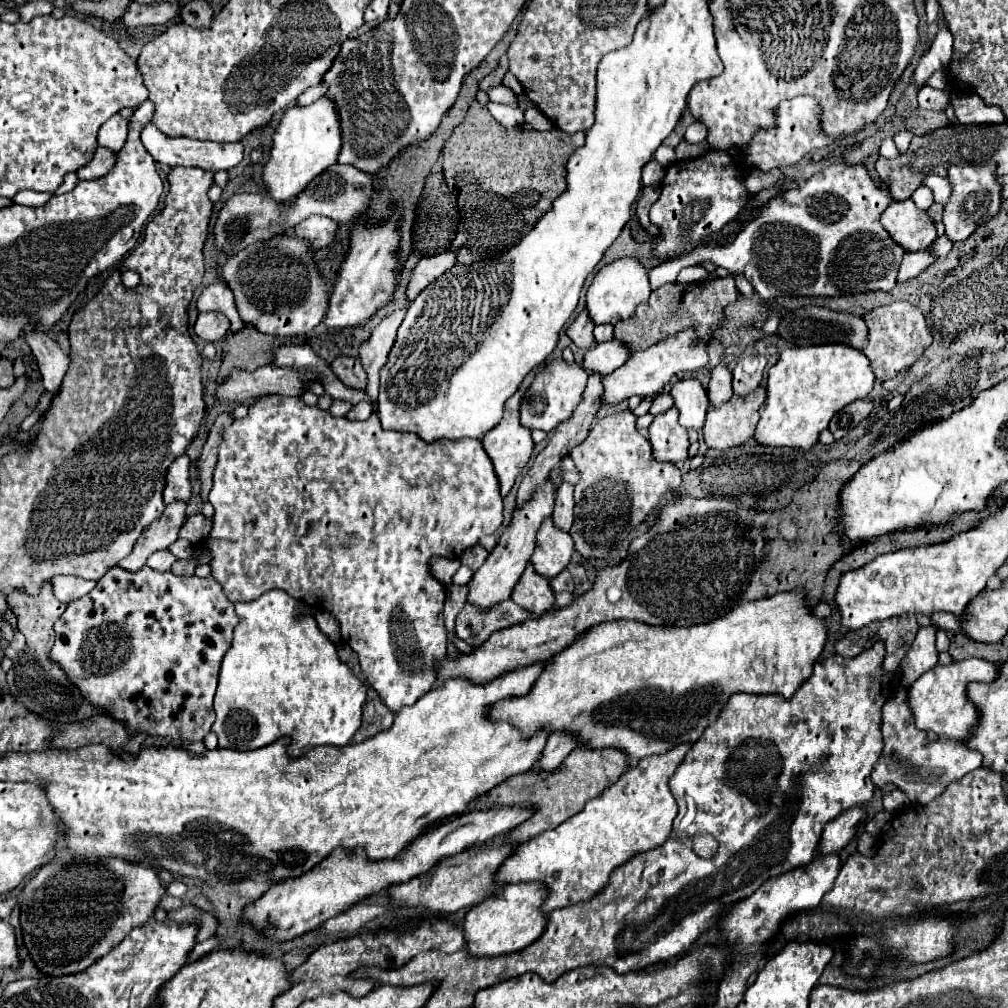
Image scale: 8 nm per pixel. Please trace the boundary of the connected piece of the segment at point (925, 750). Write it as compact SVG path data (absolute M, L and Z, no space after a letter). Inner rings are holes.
M907 688L895 690L891 698L885 702L881 730L885 736L885 748L881 758L873 766L871 778L877 788L895 784L899 790L907 792L909 800L927 804L933 798L937 798L945 790L945 786L961 780L967 772L983 764L983 758L979 758L977 750L967 750L967 746L959 742L953 742L953 740L929 742L927 734L919 730L915 726L915 720L911 718L911 708L907 706ZM923 776L935 776L935 780L919 780Z

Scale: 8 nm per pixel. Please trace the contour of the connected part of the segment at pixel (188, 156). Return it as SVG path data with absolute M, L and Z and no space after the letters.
M147 122L141 132L141 142L145 150L153 156L155 162L167 166L199 166L203 170L229 170L243 160L243 144L215 144L215 142L199 142L191 138L169 138L163 134L153 122Z

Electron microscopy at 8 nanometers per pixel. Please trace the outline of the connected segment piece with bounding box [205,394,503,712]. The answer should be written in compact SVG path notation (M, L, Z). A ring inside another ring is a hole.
M273 394L273 396L263 396L259 400L255 400L251 406L249 406L249 412L245 418L241 420L235 420L223 434L223 440L219 444L219 460L217 460L217 466L215 466L215 472L213 472L213 488L209 492L209 502L213 504L215 508L215 516L213 516L213 530L211 530L211 538L205 540L205 548L213 554L213 560L211 560L211 576L223 586L223 592L225 594L235 594L235 596L227 596L231 602L251 602L255 598L259 598L263 592L271 590L271 588L279 588L287 594L291 594L295 600L301 600L317 610L325 610L331 612L339 622L341 622L341 632L343 632L343 642L349 644L357 654L359 654L359 664L361 664L361 670L365 672L367 676L367 682L377 690L377 694L381 696L381 700L387 704L389 710L397 712L401 710L403 706L411 706L421 694L429 692L435 682L437 682L437 672L439 672L439 660L447 658L447 632L445 632L445 626L443 626L443 604L445 604L445 596L447 596L447 586L441 584L439 580L435 580L429 572L429 558L431 556L445 556L445 558L459 558L461 552L465 552L467 548L471 548L473 544L477 544L477 540L483 536L483 534L493 534L501 522L503 522L503 498L499 494L499 480L493 472L493 464L491 460L487 458L487 452L483 450L481 446L481 440L475 440L475 438L463 438L463 440L455 440L455 442L449 442L449 440L437 440L435 444L427 444L423 440L419 440L417 434L407 434L407 432L397 432L397 430L385 430L379 422L379 416L377 414L371 414L371 418L363 420L363 422L351 422L347 418L337 418L333 416L331 412L323 412L321 408L317 406L307 406L303 400L299 398L287 398L287 396L279 396L279 394Z

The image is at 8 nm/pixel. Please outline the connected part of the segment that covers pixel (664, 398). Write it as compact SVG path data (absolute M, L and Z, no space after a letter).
M661 392L657 398L655 398L655 402L653 402L653 406L651 406L651 414L653 416L657 416L657 414L661 414L663 410L669 410L673 406L673 398L671 398L671 394L669 392Z

